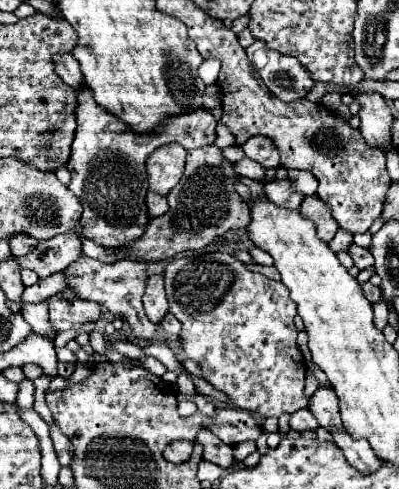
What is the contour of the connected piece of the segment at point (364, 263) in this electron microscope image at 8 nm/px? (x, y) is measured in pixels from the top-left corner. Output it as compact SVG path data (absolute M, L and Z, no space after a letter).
M351 245L351 247L349 247L349 253L351 253L355 265L357 265L361 271L373 267L373 257L371 257L369 249L363 249L363 247L359 247L359 245Z

